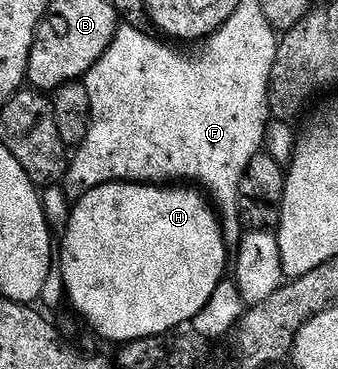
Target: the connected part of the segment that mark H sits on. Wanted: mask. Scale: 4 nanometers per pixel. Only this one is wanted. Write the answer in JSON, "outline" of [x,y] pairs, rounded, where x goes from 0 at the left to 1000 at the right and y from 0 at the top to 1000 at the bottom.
{"outline":[[[314,496],[278,507],[237,539],[219,542],[207,564],[207,593],[192,607],[186,659],[175,669],[178,732],[186,734],[195,808],[210,810],[216,829],[234,840],[234,854],[296,908],[337,935],[391,930],[396,919],[444,919],[491,911],[491,897],[530,886],[541,864],[574,870],[583,848],[607,837],[607,816],[630,805],[630,783],[663,764],[678,734],[678,672],[660,650],[660,610],[639,564],[618,547],[615,531],[598,515],[568,512],[553,501],[450,501],[444,496]]]}

